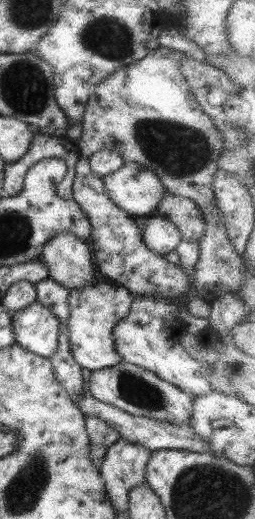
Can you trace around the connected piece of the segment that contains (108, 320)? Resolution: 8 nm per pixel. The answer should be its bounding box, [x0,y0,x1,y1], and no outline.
[68,283,134,371]

